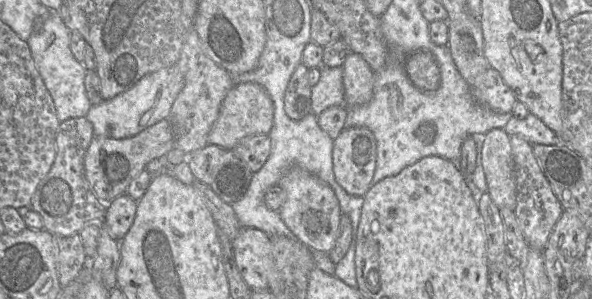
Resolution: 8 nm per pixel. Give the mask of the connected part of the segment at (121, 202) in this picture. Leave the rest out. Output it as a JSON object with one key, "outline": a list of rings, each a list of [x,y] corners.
{"outline":[[[125,193],[106,204],[103,225],[113,239],[121,241],[133,224],[137,202]]]}

